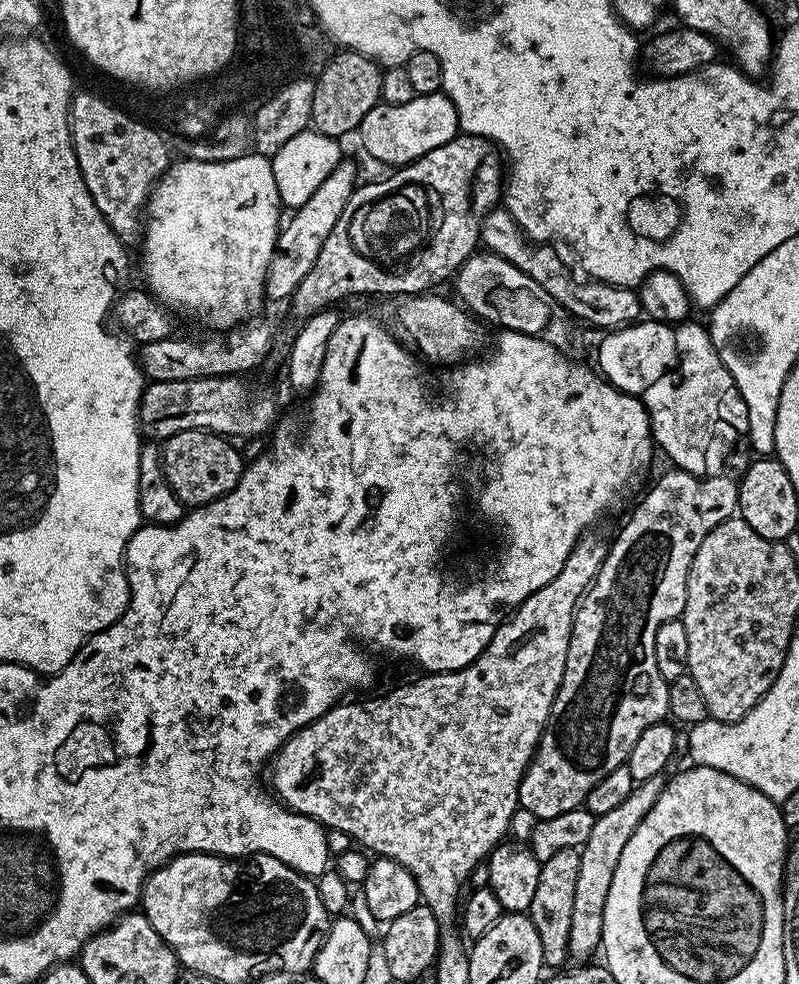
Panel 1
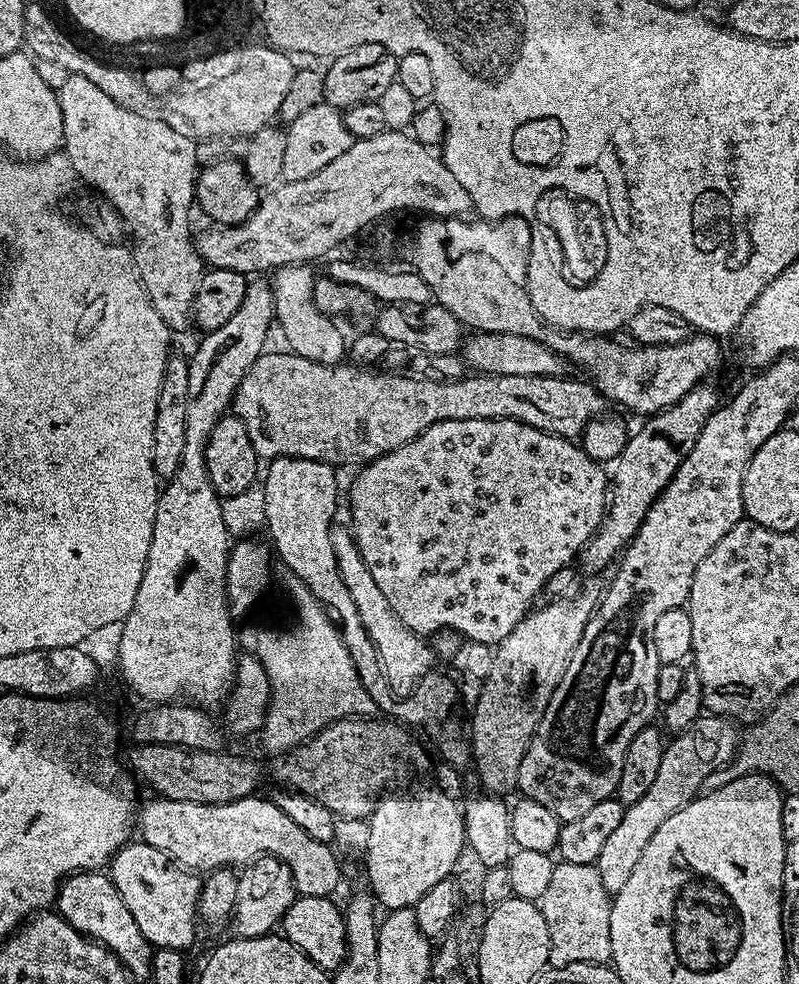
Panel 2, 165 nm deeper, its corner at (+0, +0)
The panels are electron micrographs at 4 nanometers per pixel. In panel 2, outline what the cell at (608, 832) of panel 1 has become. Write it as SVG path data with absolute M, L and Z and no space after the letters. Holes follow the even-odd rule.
M701 714L686 731L673 735L667 741L662 763L658 765L658 775L650 785L650 790L638 798L638 802L627 805L622 814L622 822L610 833L610 838L604 843L602 854L598 854L595 865L598 875L602 878L602 886L609 894L622 890L629 881L638 858L646 850L646 842L654 838L654 830L670 818L682 806L695 800L698 793L705 787L704 783L715 777L717 770L731 765L733 756L738 751L737 725L727 716Z

